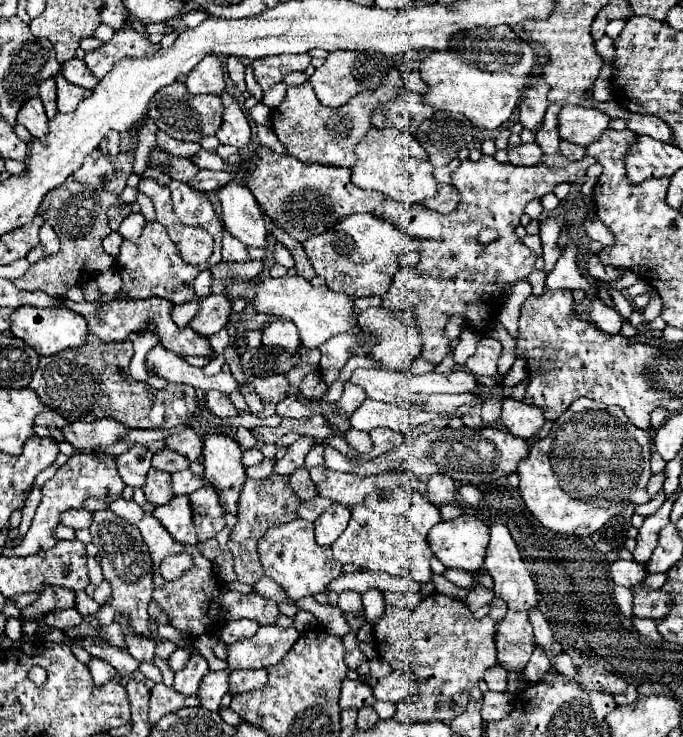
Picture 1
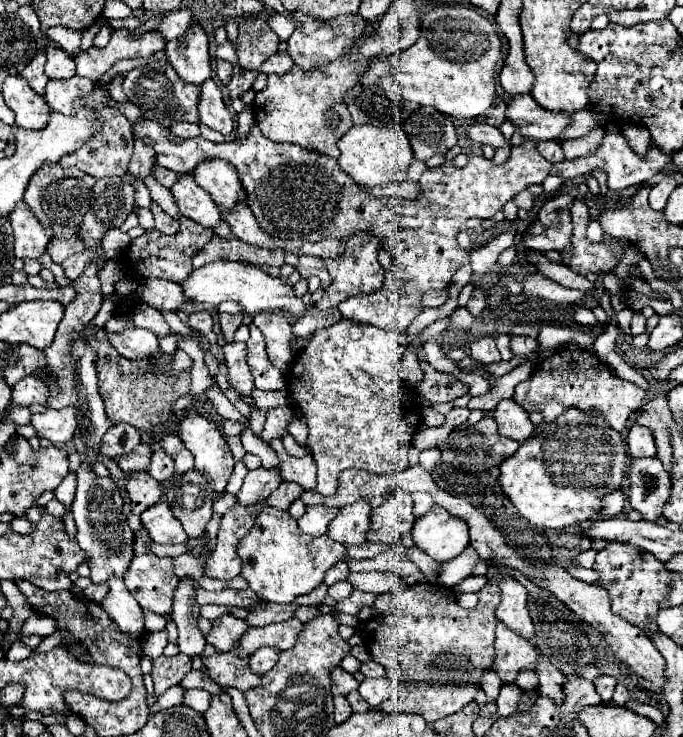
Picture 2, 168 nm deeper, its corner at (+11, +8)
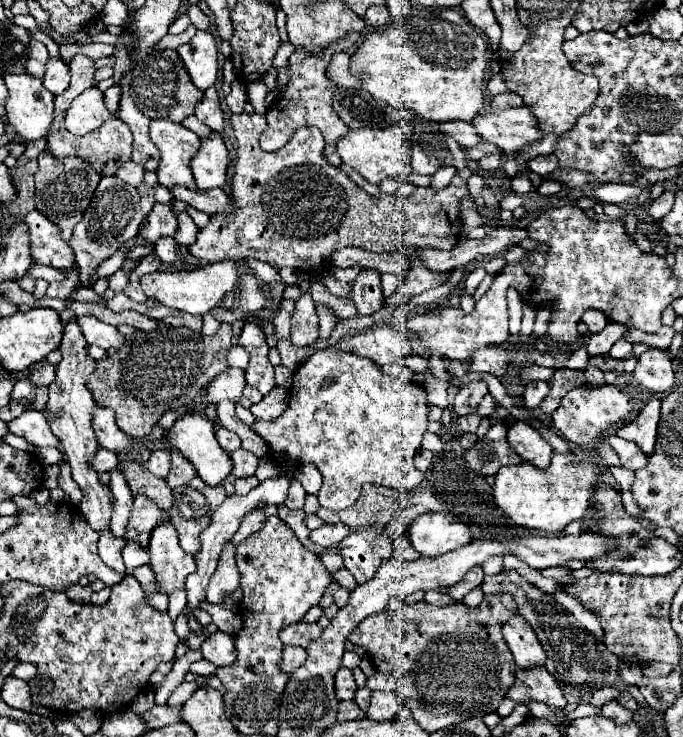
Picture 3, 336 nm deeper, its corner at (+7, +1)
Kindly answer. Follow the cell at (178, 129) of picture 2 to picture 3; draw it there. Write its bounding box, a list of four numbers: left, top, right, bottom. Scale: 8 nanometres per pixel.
[150,119,200,189]

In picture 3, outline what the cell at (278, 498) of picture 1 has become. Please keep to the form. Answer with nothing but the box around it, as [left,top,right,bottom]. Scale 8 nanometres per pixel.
[206,543,240,605]

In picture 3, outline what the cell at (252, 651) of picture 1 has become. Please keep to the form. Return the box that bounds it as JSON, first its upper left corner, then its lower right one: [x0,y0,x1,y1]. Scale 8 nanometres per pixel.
[280,623,322,647]

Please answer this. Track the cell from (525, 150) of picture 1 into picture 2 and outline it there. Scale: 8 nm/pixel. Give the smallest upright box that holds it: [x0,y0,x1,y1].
[468,124,512,148]

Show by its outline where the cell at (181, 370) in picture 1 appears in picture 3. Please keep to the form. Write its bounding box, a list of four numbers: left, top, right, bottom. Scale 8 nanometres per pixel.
[76,315,124,349]

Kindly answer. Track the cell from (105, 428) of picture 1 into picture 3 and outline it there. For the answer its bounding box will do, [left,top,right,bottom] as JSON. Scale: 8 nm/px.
[8,411,60,447]

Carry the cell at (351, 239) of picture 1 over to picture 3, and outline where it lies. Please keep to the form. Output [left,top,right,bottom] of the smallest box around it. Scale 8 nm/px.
[348,269,384,315]

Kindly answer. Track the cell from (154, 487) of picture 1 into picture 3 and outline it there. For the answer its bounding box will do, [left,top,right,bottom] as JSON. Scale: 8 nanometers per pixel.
[124,497,166,549]

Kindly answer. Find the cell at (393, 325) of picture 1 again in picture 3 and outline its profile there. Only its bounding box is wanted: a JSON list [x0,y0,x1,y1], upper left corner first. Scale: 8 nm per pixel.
[252,347,430,511]

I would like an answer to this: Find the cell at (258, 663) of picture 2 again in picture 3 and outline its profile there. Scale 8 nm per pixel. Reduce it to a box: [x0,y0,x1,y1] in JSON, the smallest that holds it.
[280,647,308,673]

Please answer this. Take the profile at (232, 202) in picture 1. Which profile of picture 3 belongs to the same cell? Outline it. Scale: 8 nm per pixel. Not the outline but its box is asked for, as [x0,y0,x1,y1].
[190,131,228,189]

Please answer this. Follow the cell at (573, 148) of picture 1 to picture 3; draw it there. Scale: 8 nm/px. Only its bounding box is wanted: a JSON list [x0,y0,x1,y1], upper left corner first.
[528,155,558,177]

